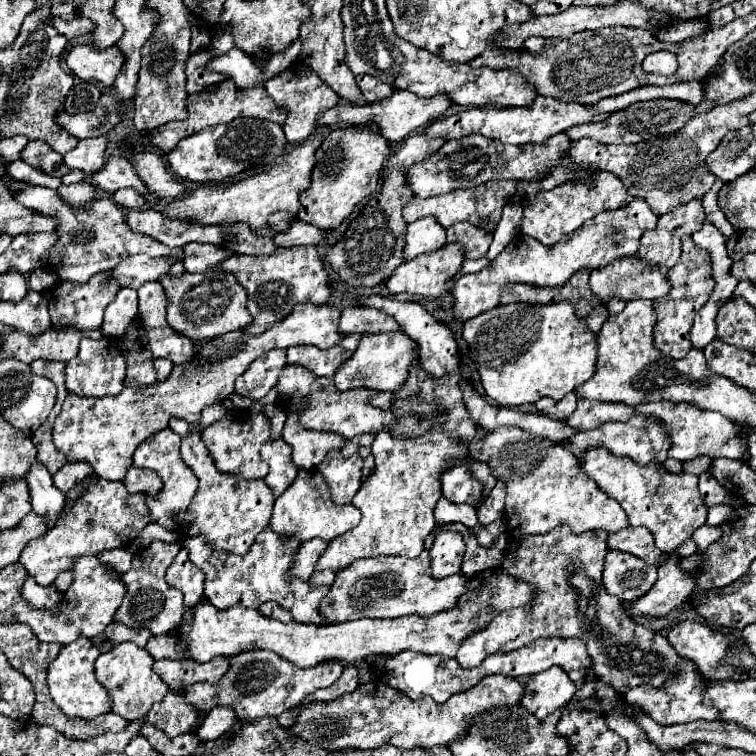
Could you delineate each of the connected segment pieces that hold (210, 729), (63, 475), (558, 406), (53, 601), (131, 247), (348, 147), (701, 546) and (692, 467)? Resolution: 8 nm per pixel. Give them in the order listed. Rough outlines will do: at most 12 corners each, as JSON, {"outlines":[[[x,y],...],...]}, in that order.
{"outlines":[[[214,707],[202,727],[200,741],[214,741],[238,723],[232,707]],[[66,463],[56,475],[54,485],[70,491],[92,475],[86,463]],[[576,393],[560,401],[540,399],[536,409],[552,419],[566,419],[576,409]],[[28,577],[22,595],[32,607],[58,613],[62,593]],[[2,181],[18,203],[58,221],[50,263],[86,283],[138,253],[182,249],[134,233],[108,197],[74,209],[54,189]],[[372,127],[322,143],[298,219],[336,229],[376,195],[392,149]],[[720,527],[694,531],[698,551],[718,541]],[[708,455],[684,461],[682,471],[702,475],[710,469],[712,459]]]}

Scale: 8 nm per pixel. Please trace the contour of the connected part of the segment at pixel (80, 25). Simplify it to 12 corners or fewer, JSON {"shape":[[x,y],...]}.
{"shape":[[48,15],[48,21],[68,41],[94,29],[90,19],[78,15],[64,19]]}

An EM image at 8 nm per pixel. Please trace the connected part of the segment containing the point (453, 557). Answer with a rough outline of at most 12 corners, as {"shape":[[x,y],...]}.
{"shape":[[440,531],[430,547],[436,579],[460,573],[464,541]]}

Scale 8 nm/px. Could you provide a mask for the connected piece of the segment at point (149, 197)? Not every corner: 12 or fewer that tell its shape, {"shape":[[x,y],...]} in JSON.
{"shape":[[110,157],[94,175],[70,169],[64,185],[92,181],[106,193],[132,187],[150,205],[150,193],[124,157]]}

